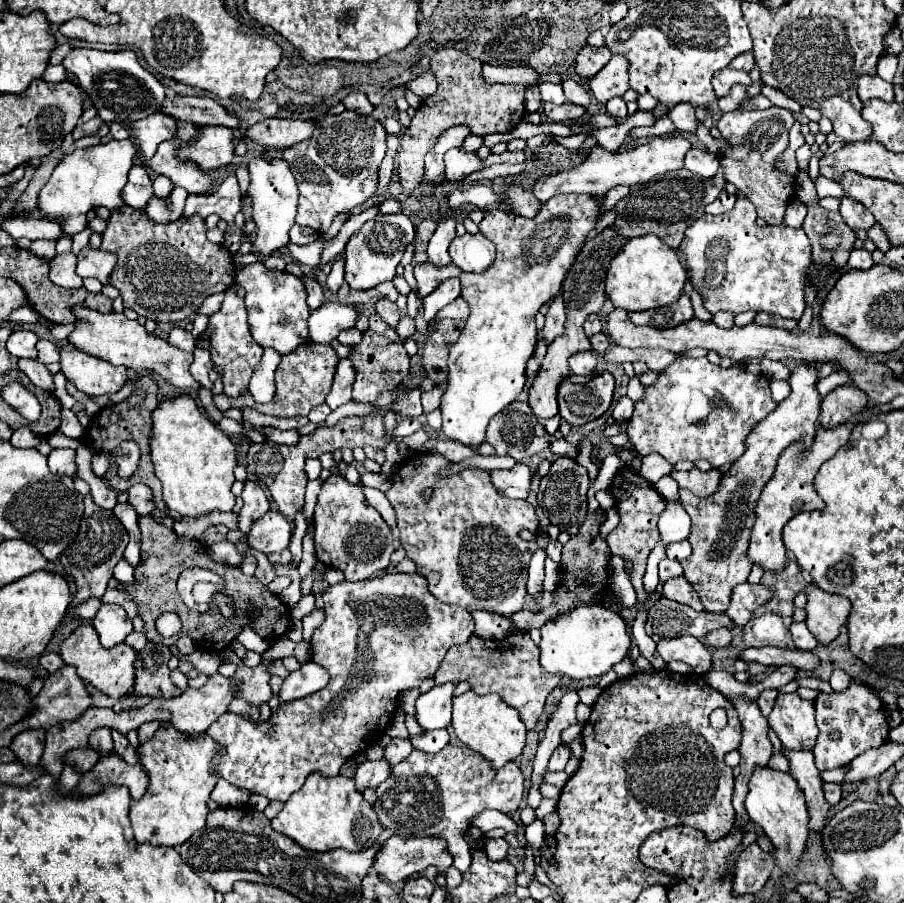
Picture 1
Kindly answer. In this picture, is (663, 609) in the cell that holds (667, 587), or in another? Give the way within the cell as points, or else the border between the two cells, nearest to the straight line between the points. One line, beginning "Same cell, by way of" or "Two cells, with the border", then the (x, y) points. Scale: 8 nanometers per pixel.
Two cells, with the border (664, 597), (668, 598), (668, 600), (685, 604), (696, 610), (696, 612), (704, 612), (705, 609)

